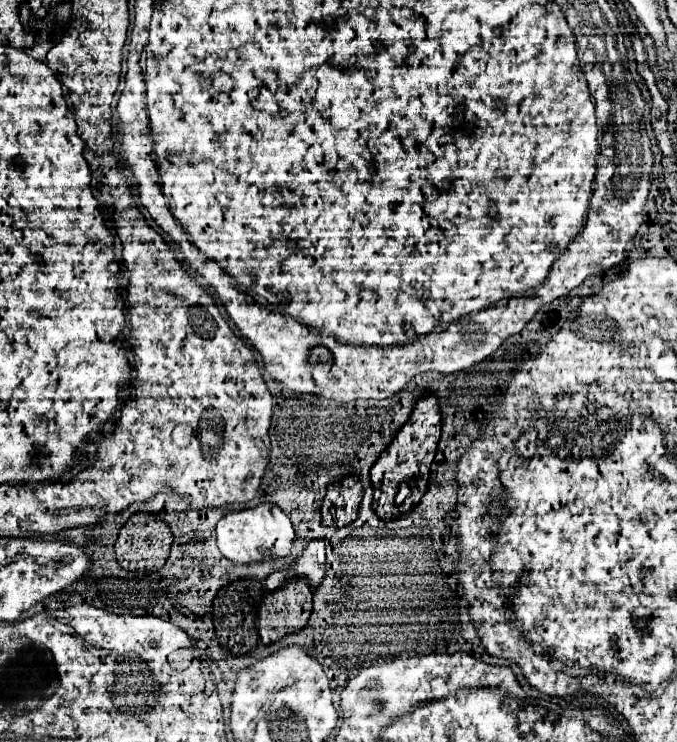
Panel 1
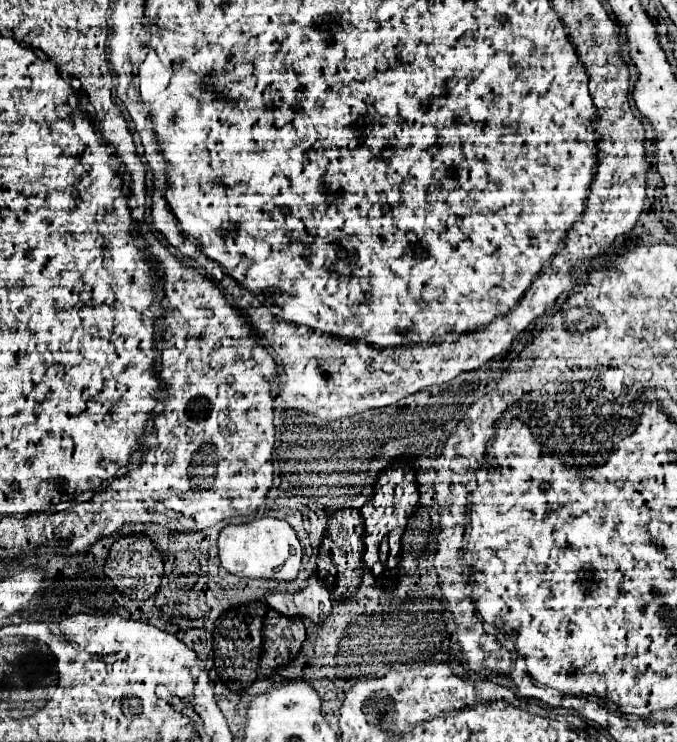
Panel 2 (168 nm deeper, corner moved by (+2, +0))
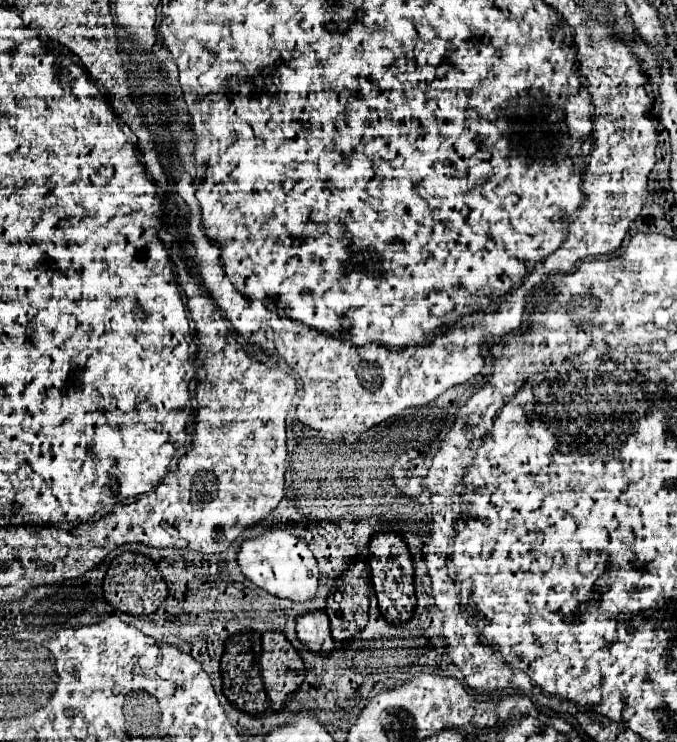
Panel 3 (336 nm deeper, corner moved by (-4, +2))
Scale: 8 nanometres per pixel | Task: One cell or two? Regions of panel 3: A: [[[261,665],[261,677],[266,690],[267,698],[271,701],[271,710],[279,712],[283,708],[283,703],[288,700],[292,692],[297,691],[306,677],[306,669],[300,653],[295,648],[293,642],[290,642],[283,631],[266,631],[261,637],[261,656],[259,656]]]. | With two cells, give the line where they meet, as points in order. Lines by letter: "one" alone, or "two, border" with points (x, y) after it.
A: one

